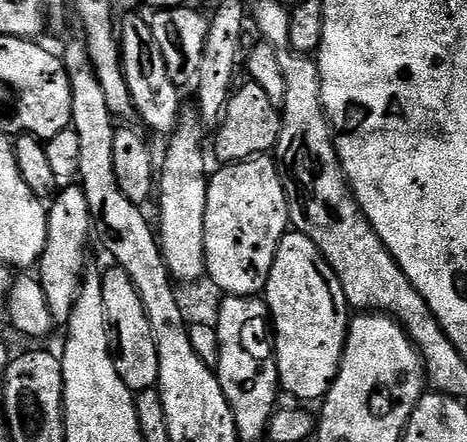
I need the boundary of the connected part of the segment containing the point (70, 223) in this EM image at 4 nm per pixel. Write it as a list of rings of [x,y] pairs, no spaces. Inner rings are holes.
[[[65,187],[57,198],[52,198],[48,206],[47,243],[39,262],[39,280],[54,322],[68,322],[77,291],[81,288],[81,279],[85,266],[85,244],[91,241],[91,222],[85,193],[80,187]]]

